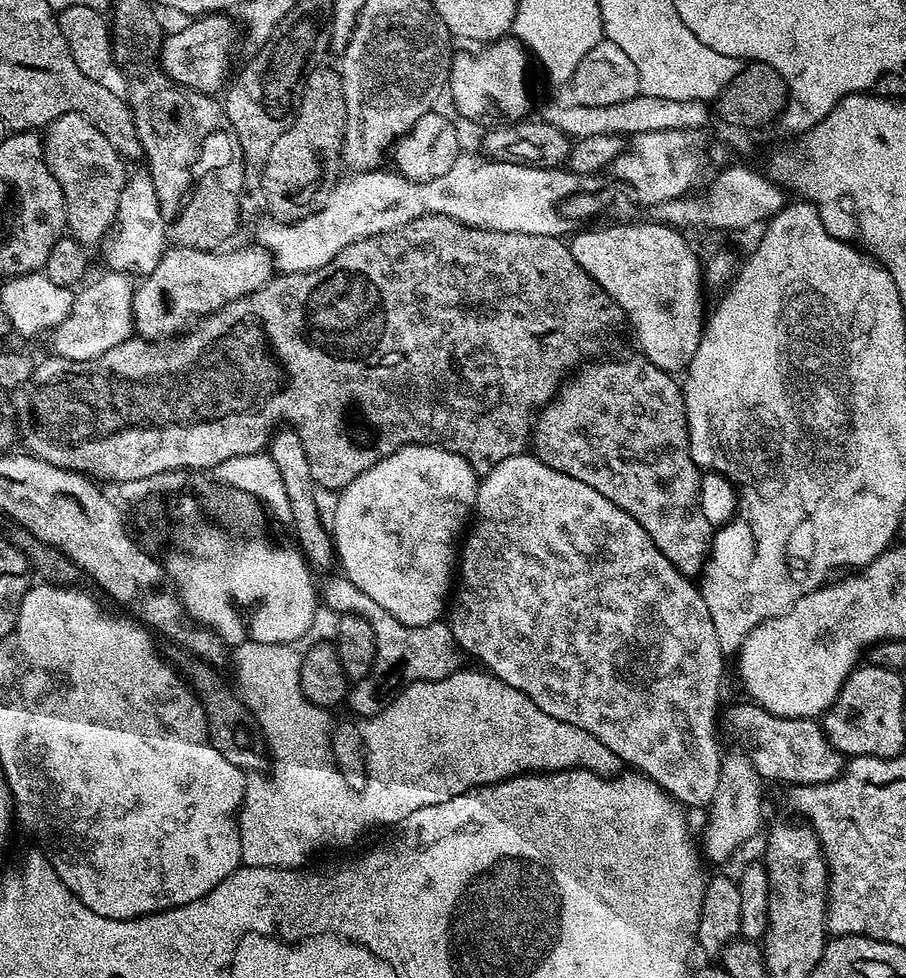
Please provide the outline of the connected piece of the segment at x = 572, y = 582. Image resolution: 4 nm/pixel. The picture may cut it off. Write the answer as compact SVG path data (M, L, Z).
M532 454L508 457L483 473L476 489L474 519L458 552L458 575L447 616L446 623L457 644L467 655L469 652L474 659L481 660L485 664L481 665L491 675L526 694L542 711L550 714L550 718L558 718L586 730L586 734L594 734L594 738L598 738L602 746L610 746L629 769L649 776L677 804L689 809L709 807L718 787L722 757L720 740L716 737L716 703L720 700L726 662L726 656L720 652L718 634L714 634L714 622L710 622L710 610L706 610L699 587L680 573L658 546L654 546L650 534L646 534L626 510L614 506L610 498L602 498L594 486L586 486L586 482L578 482L578 478L570 478L570 474L546 466Z

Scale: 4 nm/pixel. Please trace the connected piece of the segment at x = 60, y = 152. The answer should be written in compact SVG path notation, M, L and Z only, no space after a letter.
M82 116L57 118L47 126L42 139L44 157L58 186L62 186L62 194L68 207L67 231L80 244L99 245L116 223L118 198L126 179L124 157L118 154L118 150L114 150L114 146L110 146L110 142L106 142L106 134L102 134L98 126Z

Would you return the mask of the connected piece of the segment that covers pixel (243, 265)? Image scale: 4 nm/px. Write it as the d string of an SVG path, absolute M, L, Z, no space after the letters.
M253 244L248 248L229 250L204 252L194 250L192 247L178 246L165 249L154 273L156 292L140 292L138 290L132 295L132 318L135 333L141 339L153 342L173 339L176 335L183 333L195 321L195 318L203 318L210 313L217 312L222 306L228 305L240 297L247 297L271 280L274 274L273 259L265 248Z

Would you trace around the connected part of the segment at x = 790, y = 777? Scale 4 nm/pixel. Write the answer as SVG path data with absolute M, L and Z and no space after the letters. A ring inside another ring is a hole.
M743 702L736 704L728 712L728 728L732 731L734 739L740 743L739 751L747 756L752 763L754 771L760 776L761 781L781 780L784 786L793 784L825 784L835 780L844 770L845 757L837 752L829 743L824 729L815 719L803 720L802 718L786 718L775 716L761 708L759 704Z

